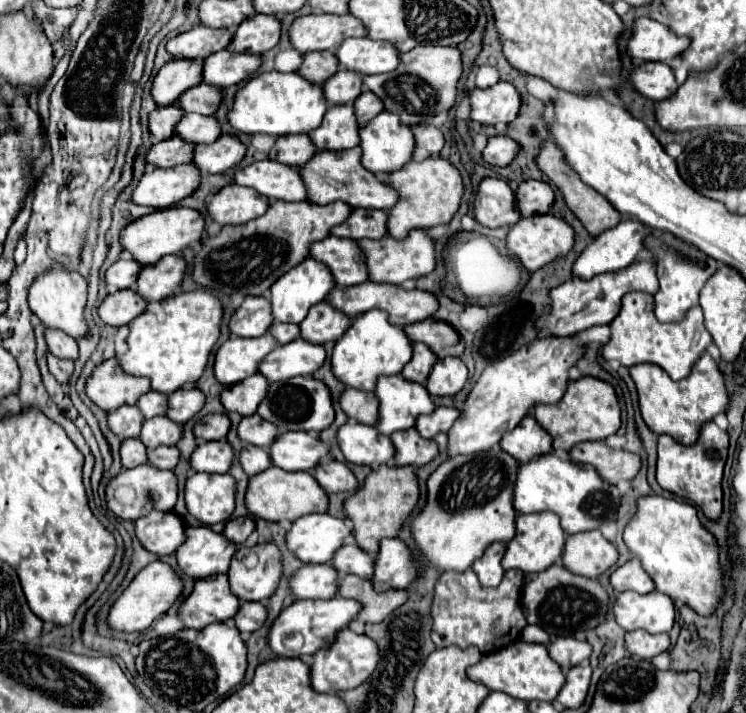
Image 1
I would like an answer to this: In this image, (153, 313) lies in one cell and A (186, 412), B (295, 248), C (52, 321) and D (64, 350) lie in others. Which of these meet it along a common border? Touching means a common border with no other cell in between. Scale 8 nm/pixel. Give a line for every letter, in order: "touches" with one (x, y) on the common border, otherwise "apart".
A: touches (181, 387)
B: touches (210, 291)
C: apart
D: apart

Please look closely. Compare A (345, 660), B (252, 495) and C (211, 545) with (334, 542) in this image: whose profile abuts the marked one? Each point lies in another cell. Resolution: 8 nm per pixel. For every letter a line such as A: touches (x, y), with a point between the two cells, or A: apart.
A: apart
B: touches (308, 514)
C: apart

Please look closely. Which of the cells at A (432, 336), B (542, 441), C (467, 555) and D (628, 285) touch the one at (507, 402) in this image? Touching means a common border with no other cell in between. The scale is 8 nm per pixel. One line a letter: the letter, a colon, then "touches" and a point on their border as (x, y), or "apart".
A: apart
B: touches (513, 429)
C: touches (473, 453)
D: touches (557, 335)

